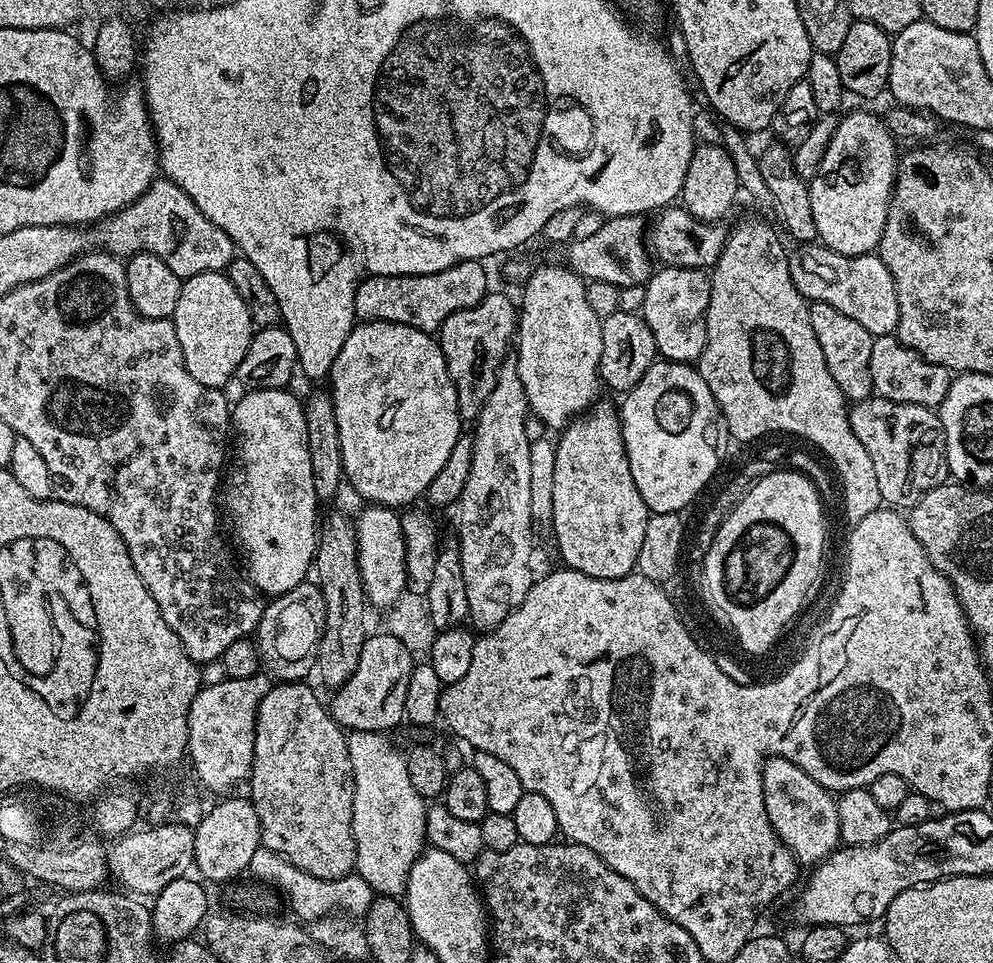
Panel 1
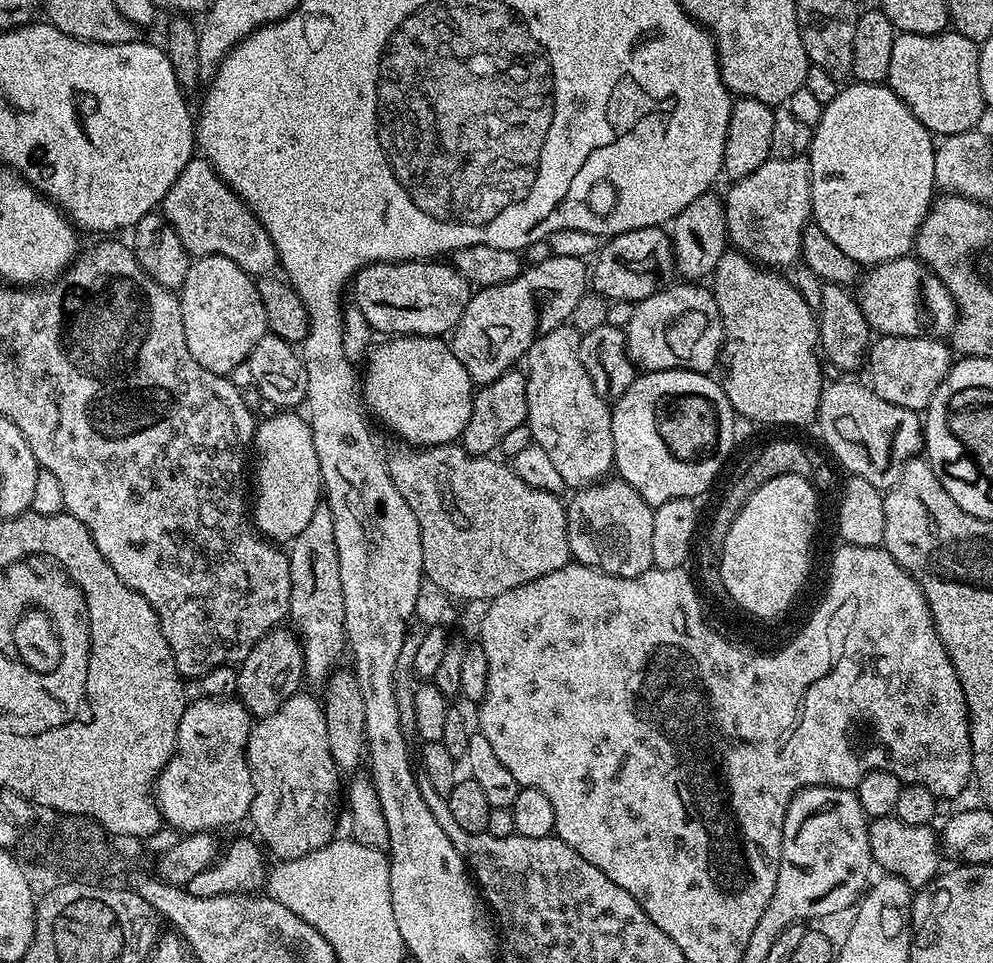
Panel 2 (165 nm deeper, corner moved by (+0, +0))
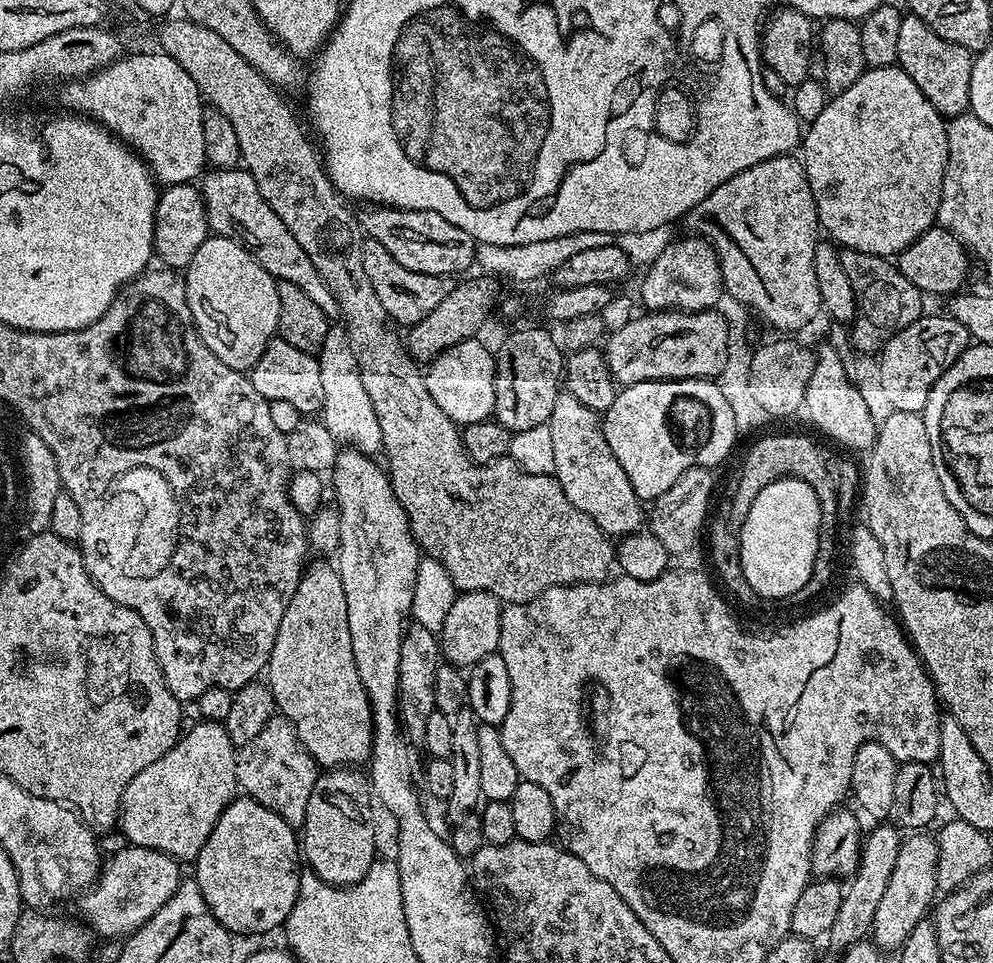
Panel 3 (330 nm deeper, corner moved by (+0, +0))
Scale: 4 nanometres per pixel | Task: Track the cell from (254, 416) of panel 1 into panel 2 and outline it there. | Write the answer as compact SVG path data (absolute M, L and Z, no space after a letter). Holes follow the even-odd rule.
M276 410L273 416L268 416L265 420L261 419L256 426L256 438L254 441L254 468L256 464L256 504L251 509L250 515L260 531L261 536L273 542L290 542L298 534L302 534L302 529L306 527L306 522L310 522L310 514L322 503L322 485L320 482L320 467L318 466L318 454L314 450L314 438L308 425L307 419L303 415L295 416L297 413L292 410Z

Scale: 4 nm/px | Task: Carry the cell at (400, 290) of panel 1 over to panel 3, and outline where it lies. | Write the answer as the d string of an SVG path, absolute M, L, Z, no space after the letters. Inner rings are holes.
M365 239L362 247L370 286L374 286L374 294L378 294L378 298L382 301L382 310L386 310L389 321L397 325L404 324L403 326L422 322L422 318L426 318L430 310L435 310L442 303L442 298L446 298L446 294L450 294L454 283L453 277L418 274L418 270L406 270L406 266L394 262L388 251L373 240Z

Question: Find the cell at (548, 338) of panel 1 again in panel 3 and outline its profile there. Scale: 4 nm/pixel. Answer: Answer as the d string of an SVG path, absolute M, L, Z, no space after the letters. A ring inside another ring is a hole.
M564 390L554 402L547 425L554 441L554 475L566 498L609 537L623 538L641 531L640 523L646 520L645 505L634 494L626 470L618 466L610 442L606 442L601 413L582 406L574 394Z

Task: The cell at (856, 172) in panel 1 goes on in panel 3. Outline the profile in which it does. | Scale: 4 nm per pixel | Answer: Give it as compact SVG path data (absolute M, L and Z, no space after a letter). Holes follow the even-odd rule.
M900 67L868 68L858 78L858 82L854 82L854 86L850 86L850 90L842 90L842 94L831 97L822 110L822 114L818 114L818 118L814 118L814 122L807 125L802 136L802 152L803 148L802 163L808 175L810 190L814 194L816 213L820 219L821 229L825 233L828 231L833 236L829 237L840 248L862 250L871 256L896 258L899 257L902 250L906 250L906 246L910 246L910 242L914 242L927 228L931 228L937 223L936 215L948 161L948 125L945 117L941 116L938 110L934 110L934 106L930 106L926 94L922 94L922 90L918 90L918 86L914 86L914 78L910 78L910 74L903 72Z

